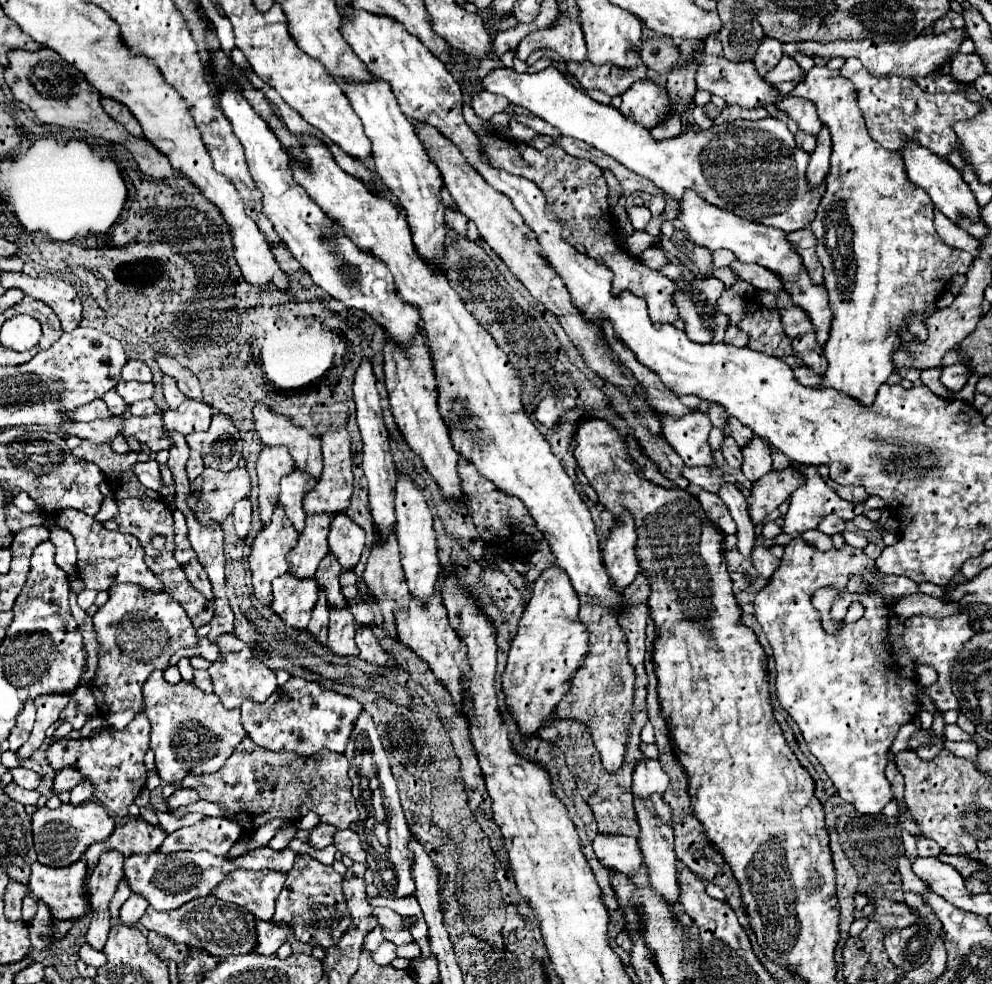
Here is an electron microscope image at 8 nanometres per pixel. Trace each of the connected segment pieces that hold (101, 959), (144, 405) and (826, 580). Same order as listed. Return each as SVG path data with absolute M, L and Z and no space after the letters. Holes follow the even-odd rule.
M83 944L83 946L81 946L79 956L81 956L81 960L83 960L85 964L95 966L95 968L101 968L101 966L107 962L107 956L105 956L103 952L99 952L99 950L91 948L89 944Z
M153 400L135 402L135 404L131 406L131 414L137 414L137 416L149 416L149 414L153 414L155 410L157 410L157 406L155 406Z
M793 538L785 546L783 560L775 574L771 576L769 586L765 586L757 598L755 598L755 618L761 624L763 632L767 634L767 640L773 648L775 662L777 662L777 698L781 706L787 710L787 714L799 724L803 738L809 746L809 752L819 760L827 776L833 780L839 796L855 806L861 814L879 814L887 802L893 800L893 792L889 786L889 780L885 778L885 766L887 766L887 750L891 748L899 728L907 722L911 722L919 710L919 692L927 694L937 710L959 710L959 702L955 694L951 692L951 664L955 662L957 654L963 648L963 642L967 642L973 636L973 630L969 626L969 618L965 614L953 614L947 618L929 618L929 616L911 616L911 618L899 618L895 614L897 600L915 594L915 584L907 580L905 576L883 576L883 584L873 584L873 594L849 594L845 592L845 586L849 578L861 576L867 582L871 582L871 576L875 576L875 562L867 558L859 548L845 546L841 550L831 548L829 552L819 552L815 546L809 546L803 538ZM819 588L835 588L841 596L831 604L831 616L837 622L843 622L843 628L837 636L827 634L821 628L819 610L811 604L811 598L815 590ZM859 602L865 608L865 614L857 622L845 622L847 608ZM927 664L933 666L939 674L939 682L935 682L931 688L923 688L917 682L917 666Z

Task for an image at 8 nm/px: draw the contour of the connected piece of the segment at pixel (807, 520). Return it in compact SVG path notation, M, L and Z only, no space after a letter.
M791 462L791 466L795 470L799 470L803 474L803 484L791 494L791 500L789 500L789 512L785 516L785 524L783 524L783 532L785 534L791 534L791 536L797 536L805 530L813 530L817 528L817 524L823 520L823 516L827 514L837 514L839 518L843 518L845 521L851 521L856 516L859 516L859 512L863 514L863 505L851 504L851 502L845 502L837 496L837 492L833 488L827 486L827 482L819 476L817 468L815 466L801 466L801 464L795 464Z

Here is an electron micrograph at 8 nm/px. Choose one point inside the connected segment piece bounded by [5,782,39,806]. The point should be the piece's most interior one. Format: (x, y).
(28, 797)

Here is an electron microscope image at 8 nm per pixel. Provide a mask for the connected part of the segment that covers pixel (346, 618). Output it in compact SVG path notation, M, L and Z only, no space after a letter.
M331 608L327 646L335 656L357 656L355 632L357 628L349 608Z

